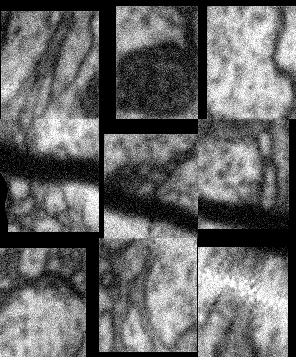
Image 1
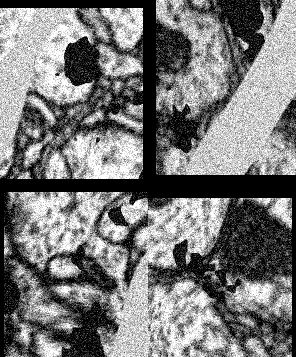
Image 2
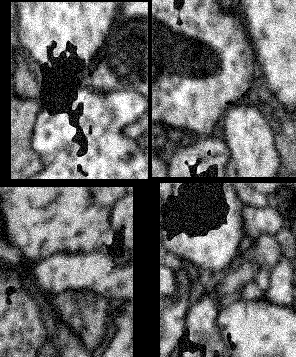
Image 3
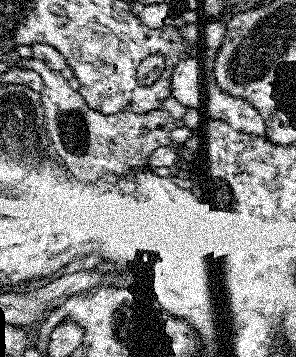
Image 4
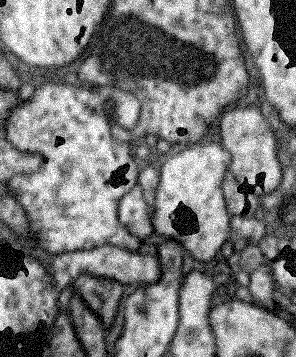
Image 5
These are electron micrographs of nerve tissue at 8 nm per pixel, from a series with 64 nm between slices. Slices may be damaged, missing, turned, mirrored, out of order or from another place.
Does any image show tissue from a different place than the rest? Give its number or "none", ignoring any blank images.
4

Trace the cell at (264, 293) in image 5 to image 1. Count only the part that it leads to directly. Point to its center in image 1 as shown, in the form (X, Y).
(34, 252)

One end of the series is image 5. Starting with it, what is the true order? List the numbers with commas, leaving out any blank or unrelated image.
5, 3, 2, 1

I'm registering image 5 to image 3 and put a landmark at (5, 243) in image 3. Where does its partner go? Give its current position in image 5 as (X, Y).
(23, 236)

